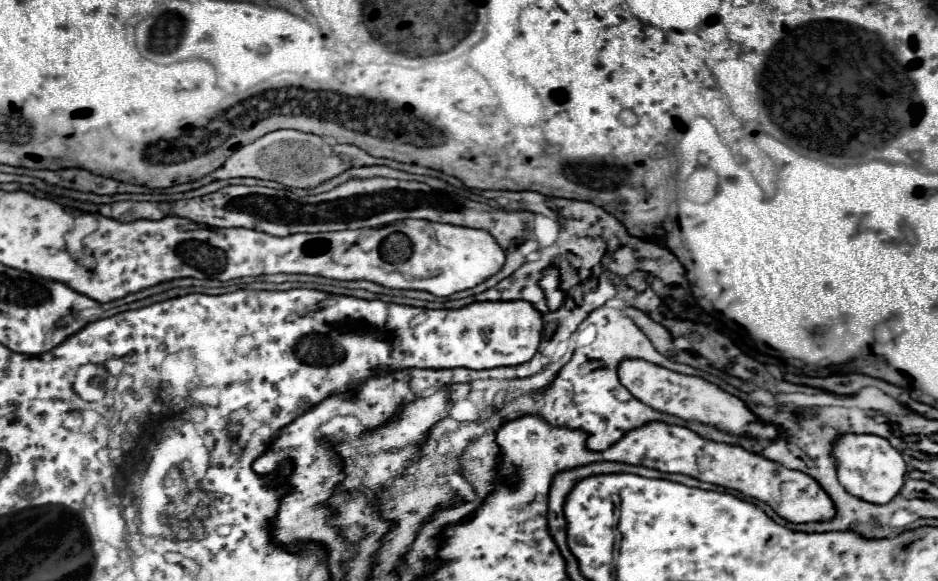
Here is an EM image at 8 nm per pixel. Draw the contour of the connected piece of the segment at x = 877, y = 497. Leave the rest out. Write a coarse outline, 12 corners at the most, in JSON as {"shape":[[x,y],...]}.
{"shape":[[838,435],[832,455],[842,487],[888,503],[906,463],[884,437]]}

